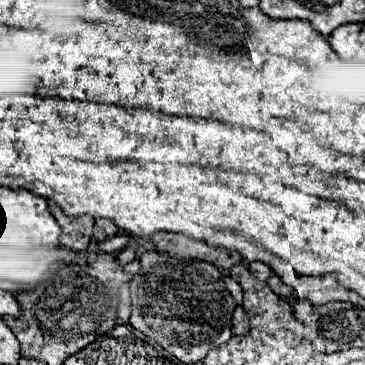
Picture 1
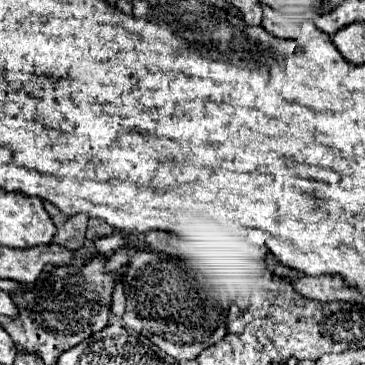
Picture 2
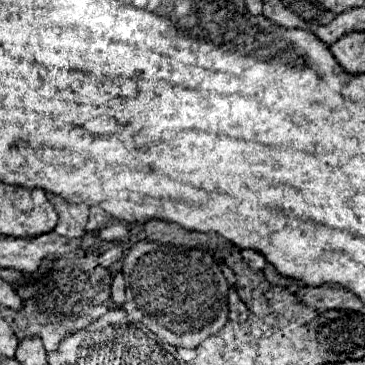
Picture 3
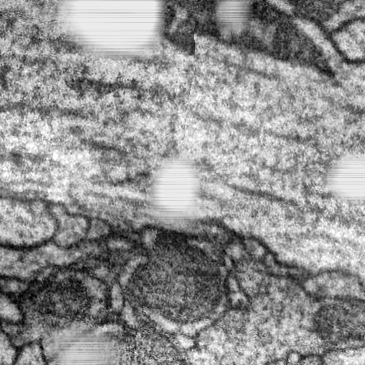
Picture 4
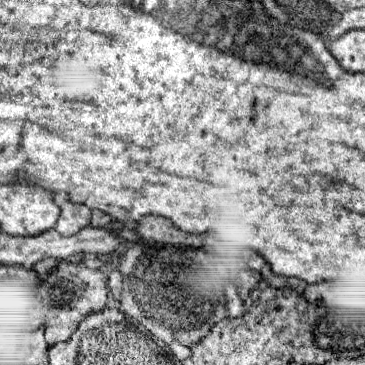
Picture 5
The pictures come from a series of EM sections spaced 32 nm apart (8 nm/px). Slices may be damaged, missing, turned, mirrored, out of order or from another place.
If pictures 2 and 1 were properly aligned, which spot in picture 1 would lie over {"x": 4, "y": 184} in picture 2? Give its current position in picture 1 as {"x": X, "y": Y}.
{"x": 9, "y": 185}

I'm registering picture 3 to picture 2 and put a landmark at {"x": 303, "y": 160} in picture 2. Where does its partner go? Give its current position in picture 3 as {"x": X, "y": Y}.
{"x": 302, "y": 170}

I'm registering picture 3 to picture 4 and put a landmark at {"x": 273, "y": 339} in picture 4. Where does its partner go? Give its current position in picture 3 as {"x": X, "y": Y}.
{"x": 272, "y": 350}

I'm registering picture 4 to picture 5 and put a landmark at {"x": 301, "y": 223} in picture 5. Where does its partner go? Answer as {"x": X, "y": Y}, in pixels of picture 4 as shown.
{"x": 302, "y": 212}

